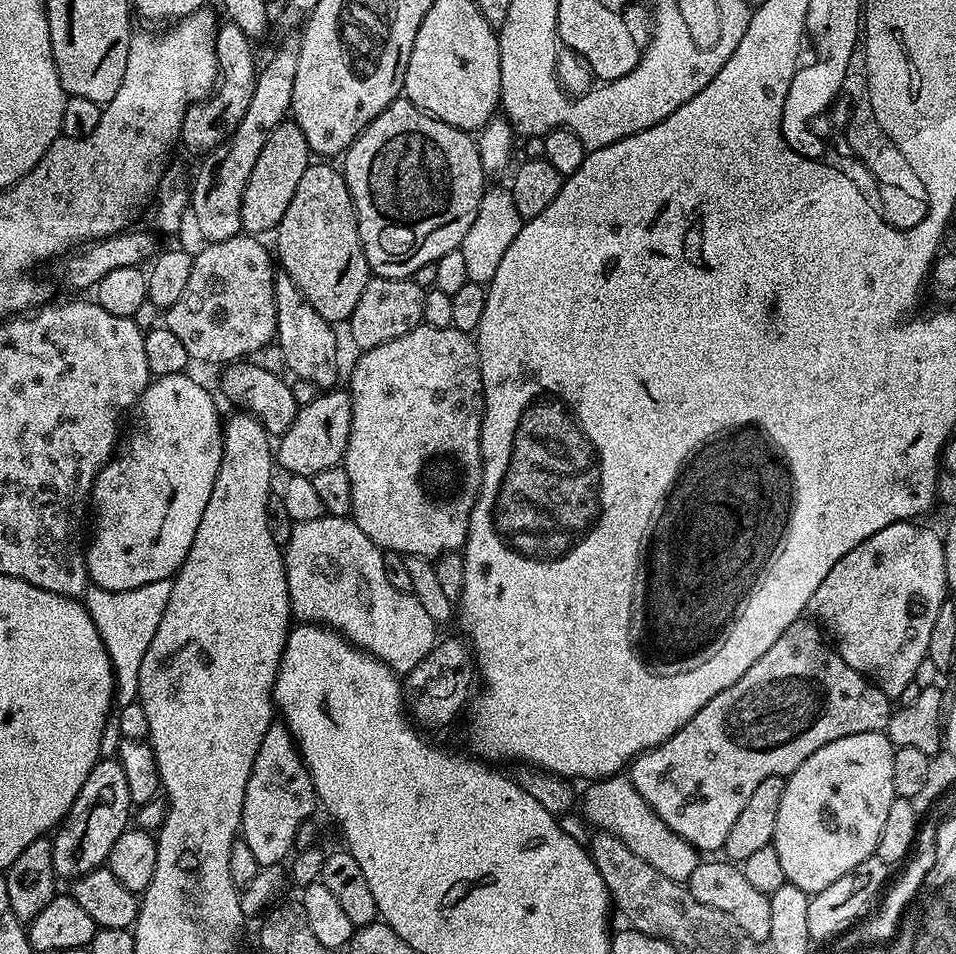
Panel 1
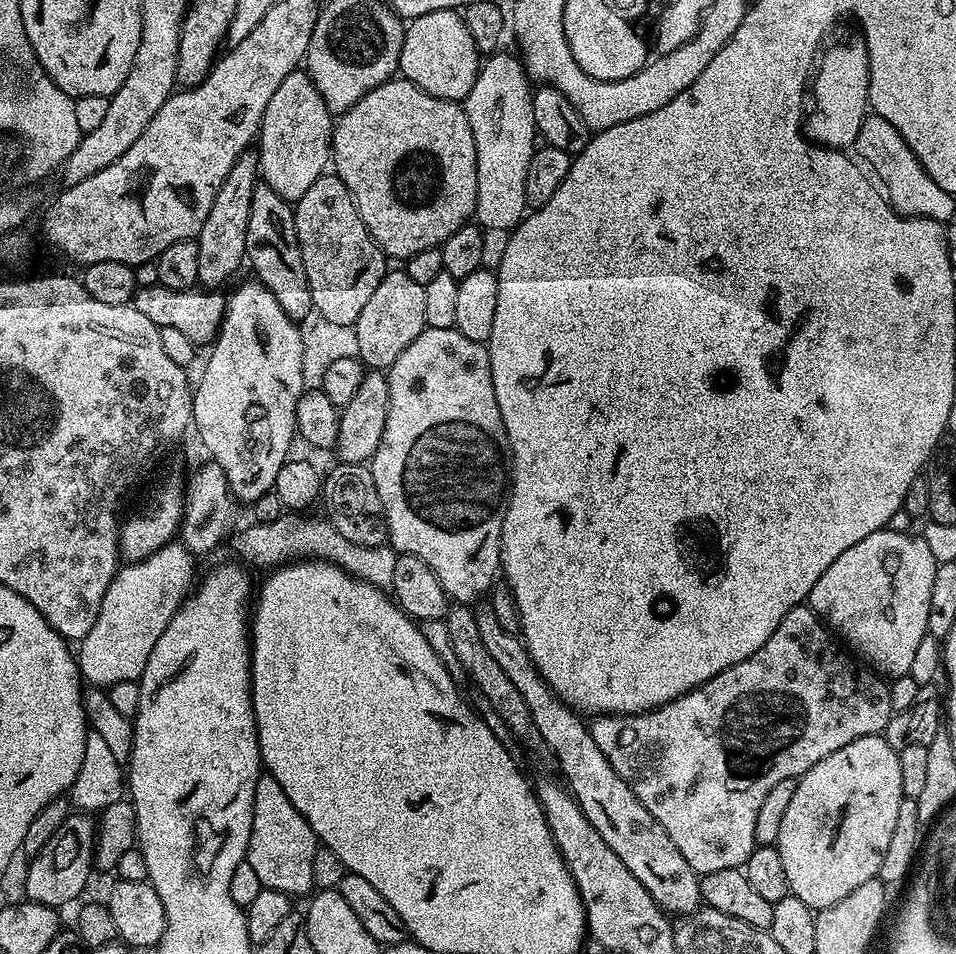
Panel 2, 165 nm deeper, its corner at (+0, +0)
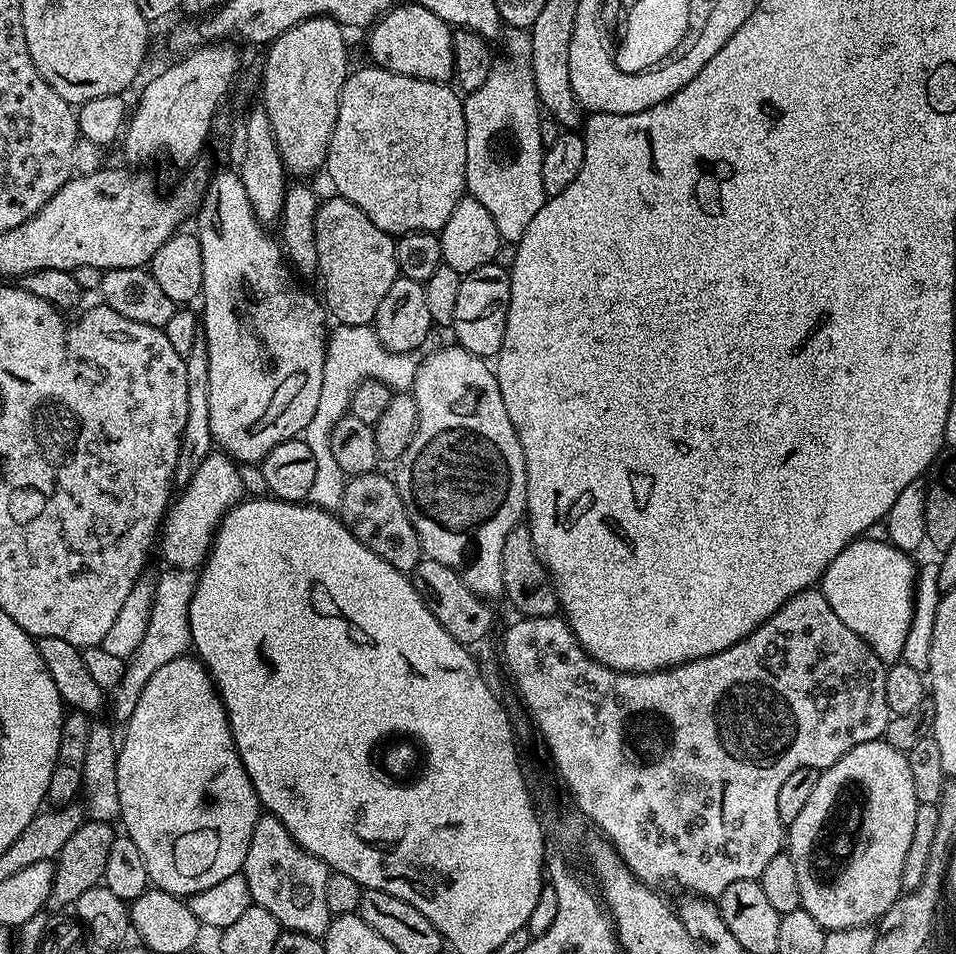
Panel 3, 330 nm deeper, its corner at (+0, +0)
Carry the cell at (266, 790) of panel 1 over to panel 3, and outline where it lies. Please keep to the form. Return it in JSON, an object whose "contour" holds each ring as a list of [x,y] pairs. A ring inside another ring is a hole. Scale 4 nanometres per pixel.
{"contour":[[[262,814],[258,818],[254,834],[250,838],[250,850],[246,850],[242,871],[250,888],[252,903],[262,906],[262,910],[270,910],[270,914],[278,918],[281,929],[317,938],[323,937],[333,917],[332,911],[326,906],[326,878],[330,869],[314,853],[306,851],[277,816]]]}

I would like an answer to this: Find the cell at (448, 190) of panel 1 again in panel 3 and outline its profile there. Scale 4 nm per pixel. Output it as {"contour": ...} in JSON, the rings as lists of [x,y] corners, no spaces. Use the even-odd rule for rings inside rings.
{"contour":[[[379,66],[367,67],[349,71],[342,86],[338,122],[326,161],[326,173],[336,187],[335,195],[358,206],[378,230],[393,238],[410,232],[439,233],[450,222],[454,206],[466,195],[464,101],[457,89],[447,83],[410,78]]]}

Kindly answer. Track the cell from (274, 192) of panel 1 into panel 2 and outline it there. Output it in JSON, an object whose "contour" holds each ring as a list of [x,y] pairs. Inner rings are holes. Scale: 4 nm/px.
{"contour":[[[297,70],[286,74],[282,86],[278,86],[278,90],[274,90],[274,95],[271,96],[270,102],[266,102],[266,110],[262,114],[258,133],[259,179],[268,184],[270,190],[274,190],[274,194],[282,194],[284,200],[289,202],[300,200],[302,194],[306,194],[306,190],[310,190],[310,186],[314,186],[314,182],[318,182],[318,178],[325,175],[327,168],[324,167],[329,167],[332,155],[333,127],[333,113],[328,111],[322,94],[318,94],[318,90],[307,71]]]}

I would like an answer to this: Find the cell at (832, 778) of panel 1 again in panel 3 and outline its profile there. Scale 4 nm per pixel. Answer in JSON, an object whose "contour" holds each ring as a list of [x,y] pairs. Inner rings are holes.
{"contour":[[[882,738],[862,742],[861,745],[854,746],[848,753],[843,754],[842,758],[838,758],[833,764],[827,765],[817,775],[816,785],[806,802],[806,806],[799,812],[798,818],[794,818],[794,822],[787,825],[786,828],[786,851],[789,858],[794,862],[794,866],[798,869],[798,890],[802,890],[800,906],[806,909],[810,914],[810,918],[814,918],[814,922],[821,924],[825,930],[863,928],[875,925],[880,917],[886,914],[886,910],[890,910],[890,906],[894,906],[896,899],[902,895],[900,886],[902,882],[902,865],[906,862],[906,854],[910,850],[910,842],[914,838],[916,805],[914,781],[912,781],[910,775],[910,762],[907,755],[894,750],[894,746],[890,746]]]}

